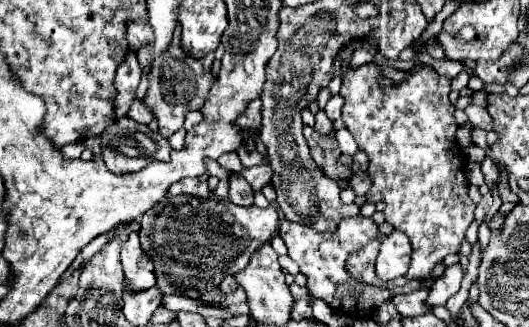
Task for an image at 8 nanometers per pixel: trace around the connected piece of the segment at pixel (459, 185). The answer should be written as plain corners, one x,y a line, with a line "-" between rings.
375,63
351,67
347,75
343,77
341,85
341,97
345,99
343,105
343,121
347,129
351,131
353,139
357,141
359,149
367,153
369,157
369,177
373,181
371,189
367,191
365,199
367,203
385,203
385,221
391,223
397,231
403,231
411,241
411,265
409,271
403,277
397,277
393,281
381,281
375,273
375,259
379,255
381,241
371,241
365,245
359,253
349,255
347,269
353,277
357,277
363,283
375,285
375,287
399,287
405,285
411,279
431,279
433,269
437,263
443,263
443,259
451,253
459,253
461,243
465,239
467,227
473,223
473,211
475,203
469,197
469,181
465,177
465,151
455,141
457,123
453,119
453,103
449,101
451,91
451,79
441,77
433,67
425,63
415,63
411,69
409,79
393,85
393,87
381,87
379,79
383,77
383,71

